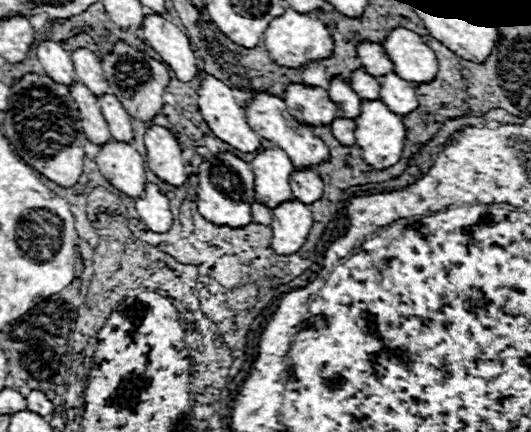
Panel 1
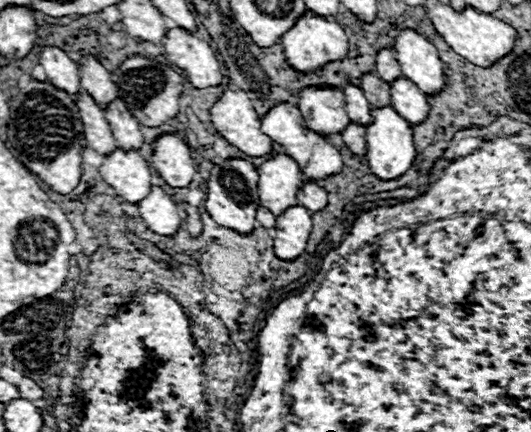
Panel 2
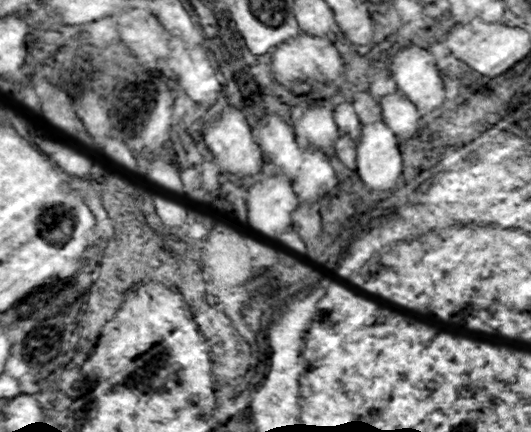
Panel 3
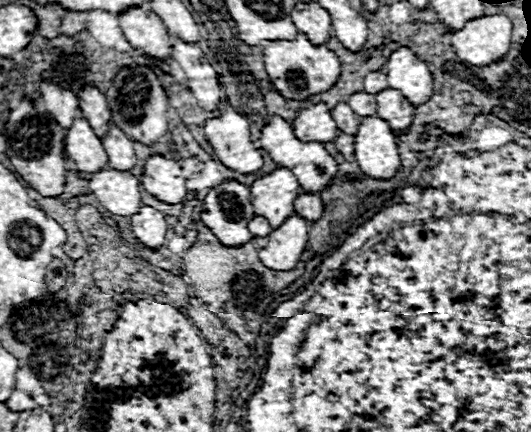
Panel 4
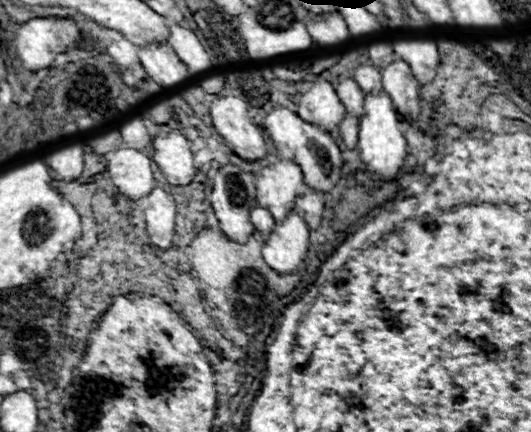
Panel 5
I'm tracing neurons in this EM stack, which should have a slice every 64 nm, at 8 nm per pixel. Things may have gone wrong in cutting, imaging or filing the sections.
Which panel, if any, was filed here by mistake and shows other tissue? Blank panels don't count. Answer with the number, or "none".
none

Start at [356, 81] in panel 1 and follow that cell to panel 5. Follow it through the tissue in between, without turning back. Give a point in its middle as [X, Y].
[370, 80]

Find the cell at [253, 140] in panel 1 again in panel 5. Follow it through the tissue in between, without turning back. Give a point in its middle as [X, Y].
[229, 113]

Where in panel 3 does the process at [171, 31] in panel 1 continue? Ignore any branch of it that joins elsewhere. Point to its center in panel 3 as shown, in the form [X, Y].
[191, 67]

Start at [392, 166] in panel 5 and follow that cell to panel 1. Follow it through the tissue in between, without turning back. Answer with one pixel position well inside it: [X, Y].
[379, 132]

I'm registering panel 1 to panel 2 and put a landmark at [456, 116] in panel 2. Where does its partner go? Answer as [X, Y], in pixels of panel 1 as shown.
[449, 113]

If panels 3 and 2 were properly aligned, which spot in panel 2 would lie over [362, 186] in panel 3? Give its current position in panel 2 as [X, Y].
[372, 178]

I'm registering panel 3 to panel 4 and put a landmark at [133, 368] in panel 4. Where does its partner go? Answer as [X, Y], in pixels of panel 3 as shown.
[125, 358]

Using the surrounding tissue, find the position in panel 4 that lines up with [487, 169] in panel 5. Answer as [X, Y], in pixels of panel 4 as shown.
[482, 184]

